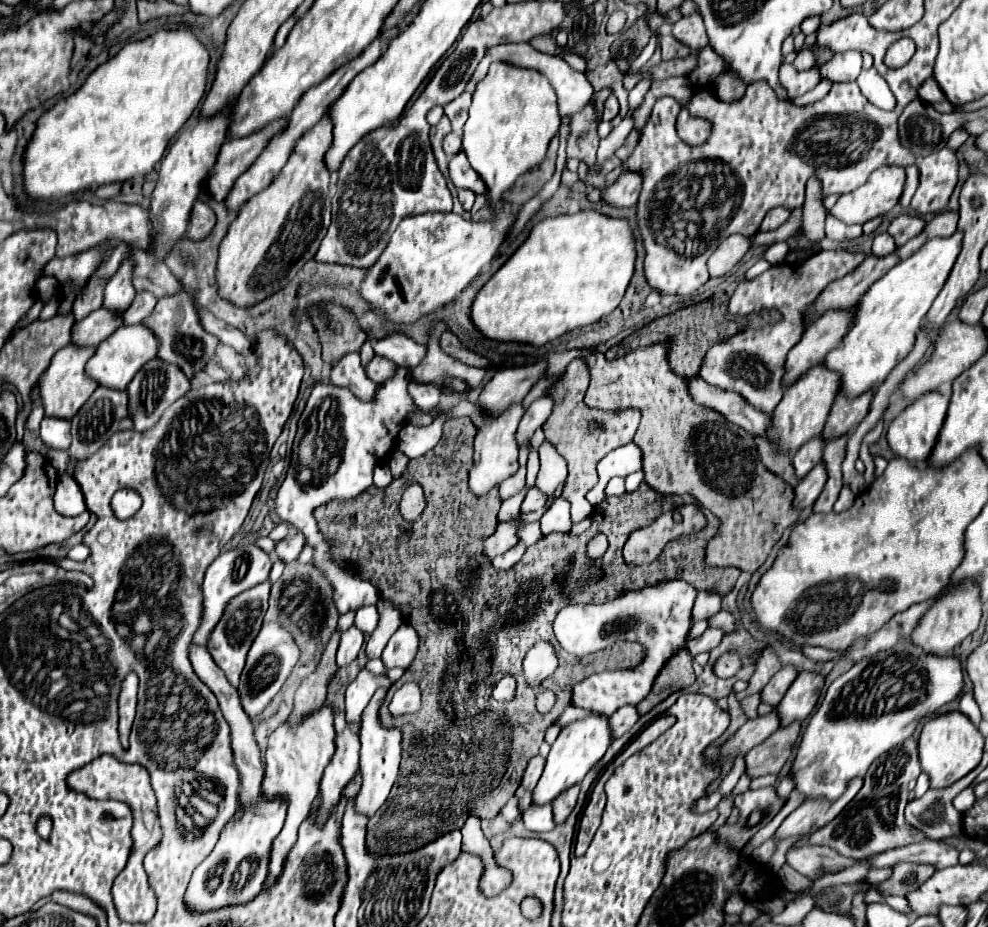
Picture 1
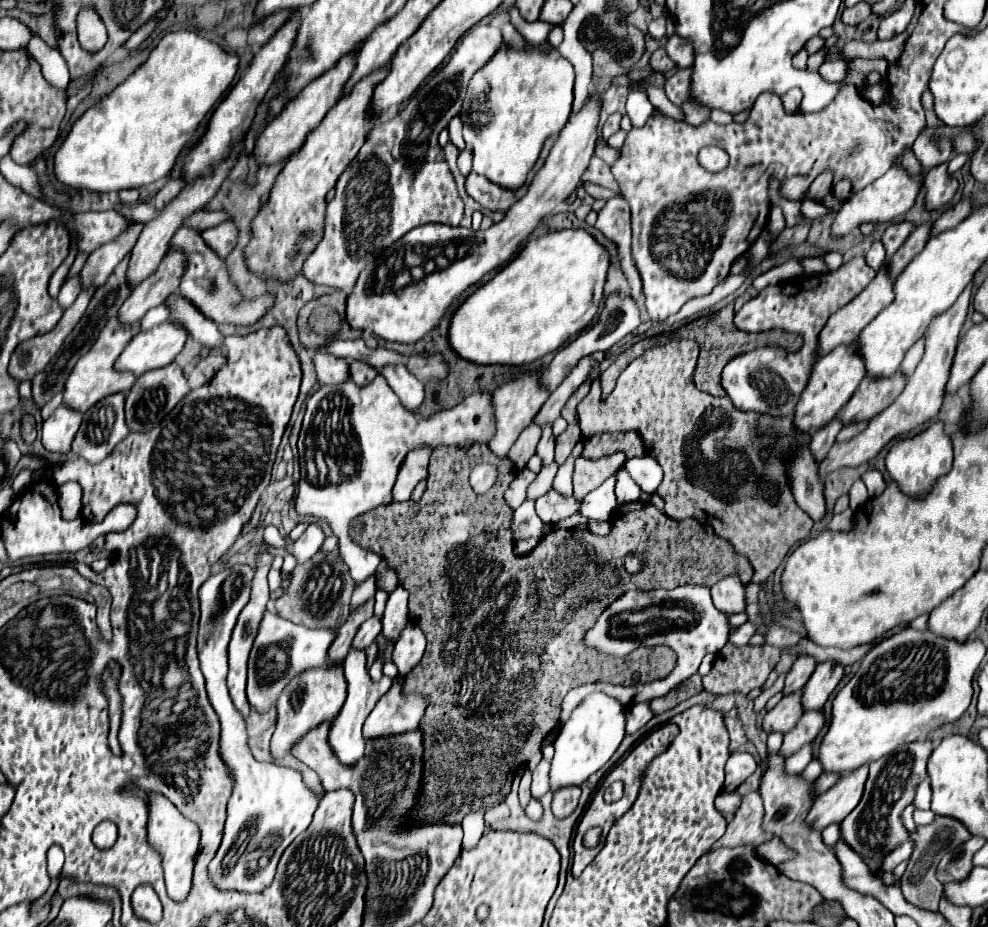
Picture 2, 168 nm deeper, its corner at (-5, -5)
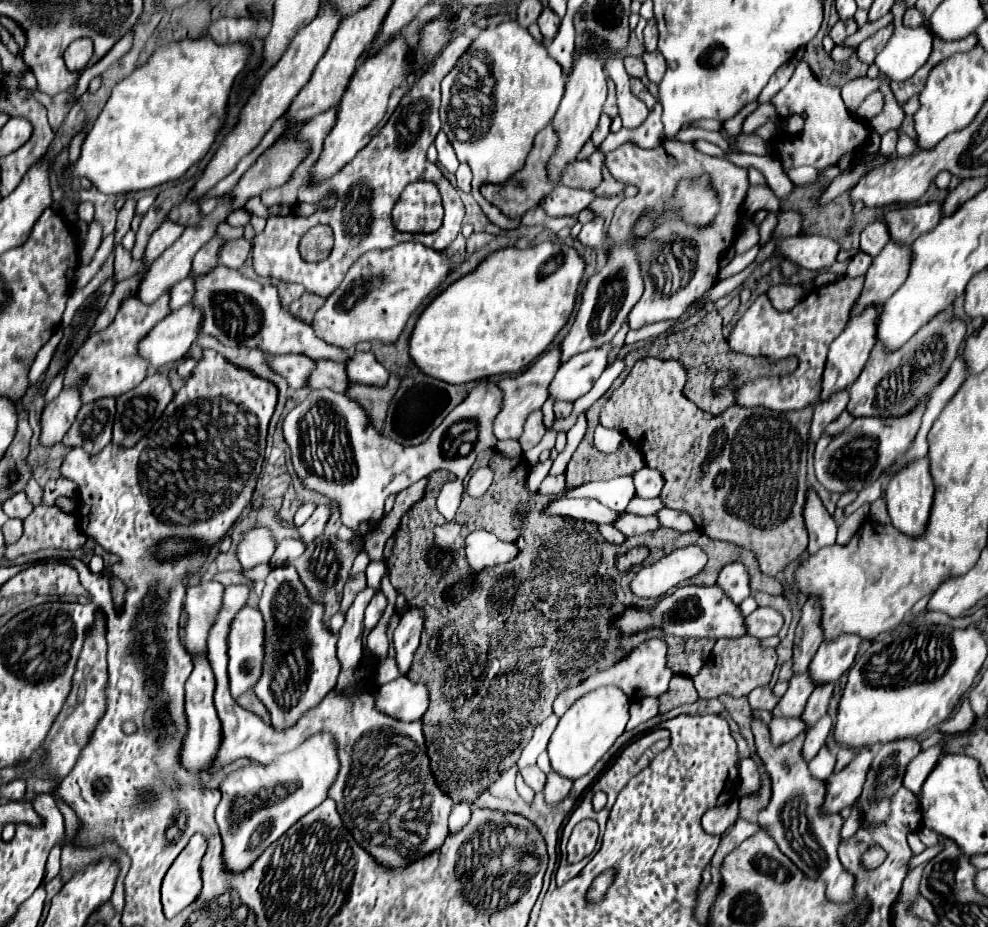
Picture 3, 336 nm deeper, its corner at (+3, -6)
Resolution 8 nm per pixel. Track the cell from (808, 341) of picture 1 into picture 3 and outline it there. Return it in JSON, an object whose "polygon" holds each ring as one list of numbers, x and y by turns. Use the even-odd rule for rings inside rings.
{"polygon":[[889,242,883,252,873,258,873,264,865,276,863,292,851,308,851,318,861,314,869,306,883,306,885,300,889,300,897,292,897,288,907,278,909,258,911,252,895,242]]}

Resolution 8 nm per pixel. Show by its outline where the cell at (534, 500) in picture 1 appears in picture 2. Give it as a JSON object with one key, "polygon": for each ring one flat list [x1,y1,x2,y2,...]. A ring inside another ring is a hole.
{"polygon":[[555,489,547,491,543,497,539,497,535,501,535,509,537,509,537,515,545,521,545,523,557,523,565,517,571,517,579,511,581,507,581,501,573,499,573,497,563,497,561,493,557,493]]}

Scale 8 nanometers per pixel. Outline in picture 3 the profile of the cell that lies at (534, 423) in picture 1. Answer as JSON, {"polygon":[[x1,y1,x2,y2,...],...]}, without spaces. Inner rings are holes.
{"polygon":[[593,348,563,362,549,386,549,396,565,402,575,402,585,396,605,370,607,354,605,348]]}

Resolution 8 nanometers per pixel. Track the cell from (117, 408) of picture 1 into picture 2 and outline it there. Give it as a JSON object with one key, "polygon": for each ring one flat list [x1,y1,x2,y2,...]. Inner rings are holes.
{"polygon":[[109,395,83,415,83,423,71,443,71,451,89,463,103,461,119,441,129,435,123,415,125,395]]}

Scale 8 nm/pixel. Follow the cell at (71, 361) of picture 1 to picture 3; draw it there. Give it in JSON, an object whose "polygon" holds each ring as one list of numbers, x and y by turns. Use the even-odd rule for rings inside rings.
{"polygon":[[163,294,153,304,143,304,137,296,123,300,115,320,105,330,91,334,85,342,87,346,83,344,79,352,71,358,65,370,65,380,63,380,65,388,75,388,75,384,83,380,83,376,87,376,79,392,81,392,81,402,91,402,103,396,121,396,123,392,129,392,131,388,141,384,141,380,147,376,149,366,145,360,137,356,137,342,167,314,169,314,169,294]]}

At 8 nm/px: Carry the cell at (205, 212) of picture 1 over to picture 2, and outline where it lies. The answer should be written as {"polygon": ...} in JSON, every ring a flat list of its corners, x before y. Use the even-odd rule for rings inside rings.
{"polygon":[[225,221,213,229,205,229,201,237,207,241,209,247,213,247,213,251,221,259,225,259,237,245,237,225,231,221]]}

